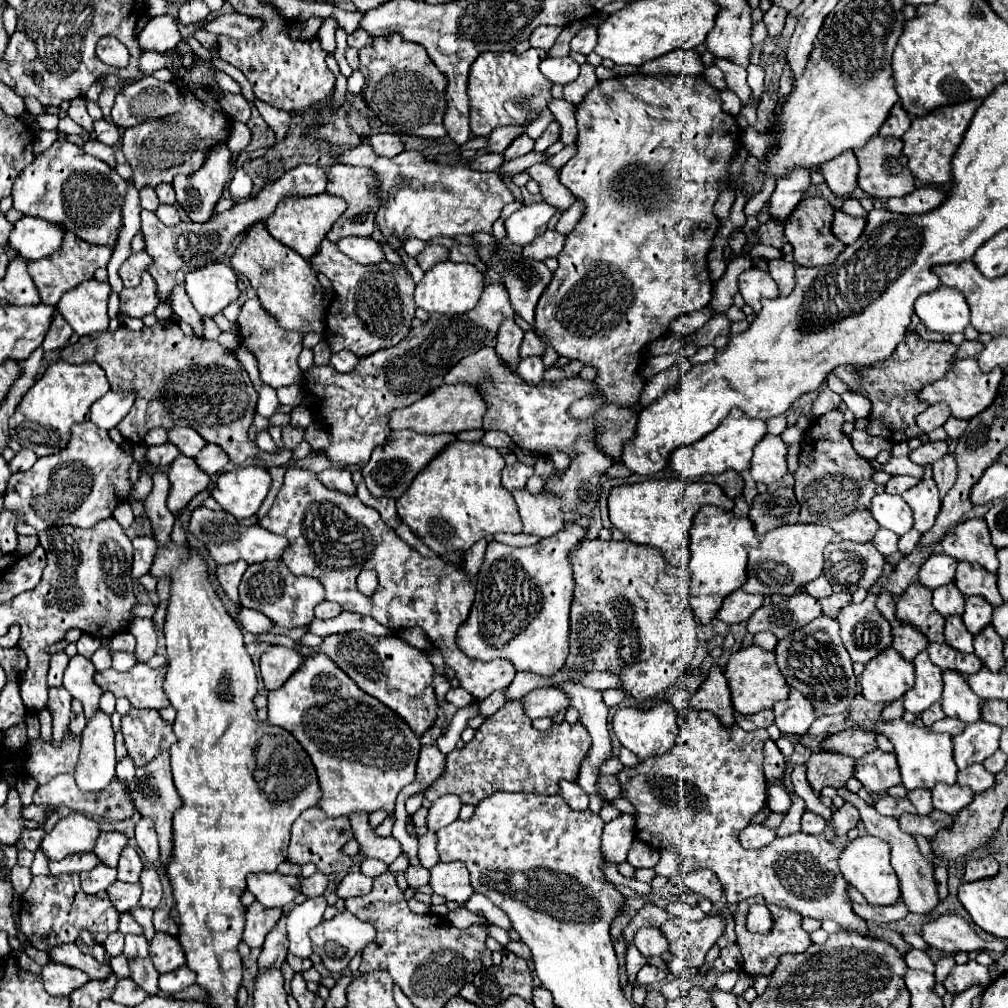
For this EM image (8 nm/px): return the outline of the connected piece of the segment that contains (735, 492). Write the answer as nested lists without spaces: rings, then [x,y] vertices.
[[[723,472],[723,474],[719,474],[719,476],[711,476],[711,482],[713,484],[719,484],[721,488],[723,488],[723,492],[729,496],[729,498],[737,498],[741,492],[743,492],[743,478],[741,478],[741,474],[737,474],[737,472]]]

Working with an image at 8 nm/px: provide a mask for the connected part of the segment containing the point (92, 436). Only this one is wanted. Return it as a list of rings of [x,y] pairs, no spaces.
[[[93,422],[73,424],[73,436],[65,450],[39,458],[31,470],[9,478],[5,508],[17,514],[19,534],[39,534],[49,526],[65,524],[93,528],[93,524],[113,516],[113,510],[121,504],[121,494],[123,500],[129,496],[129,468],[133,462],[133,454],[113,442],[107,430],[97,428]]]

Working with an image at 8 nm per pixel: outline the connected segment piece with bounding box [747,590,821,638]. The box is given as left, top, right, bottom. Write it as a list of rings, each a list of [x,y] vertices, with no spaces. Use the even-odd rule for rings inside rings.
[[[801,590],[779,604],[765,604],[757,612],[753,612],[753,616],[749,616],[747,620],[747,632],[757,634],[769,630],[777,638],[785,638],[817,616],[821,616],[819,600]]]

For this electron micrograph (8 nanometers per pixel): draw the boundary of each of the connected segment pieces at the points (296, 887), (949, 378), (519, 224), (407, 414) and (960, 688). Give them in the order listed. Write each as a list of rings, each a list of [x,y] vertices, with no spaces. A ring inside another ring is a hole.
[[[261,872],[247,876],[247,890],[265,908],[291,908],[293,898],[301,892],[301,878],[283,876],[279,872]]]
[[[975,358],[955,360],[955,362],[953,362],[953,368],[947,372],[947,376],[945,376],[943,380],[937,380],[937,382],[933,382],[933,384],[927,384],[927,386],[921,390],[921,400],[927,402],[927,404],[945,402],[945,404],[951,406],[951,412],[953,412],[955,418],[971,420],[973,416],[981,414],[981,410],[989,408],[989,404],[993,404],[993,400],[995,400],[995,396],[997,396],[999,382],[1001,382],[1001,376],[1003,376],[1003,370],[1001,370],[1001,368],[995,368],[993,372],[983,374],[983,372],[979,370]]]
[[[535,202],[523,206],[505,220],[505,234],[515,246],[529,246],[535,238],[543,236],[547,230],[549,218],[555,214],[555,208],[545,202]]]
[[[443,384],[425,398],[417,400],[415,404],[395,410],[389,416],[389,426],[391,430],[401,430],[401,428],[411,428],[419,434],[459,434],[463,430],[477,430],[481,428],[483,414],[487,412],[487,404],[479,392],[477,386],[473,384]]]
[[[943,672],[941,706],[949,718],[957,718],[965,724],[977,722],[981,718],[981,698],[975,696],[965,676],[959,672]]]

